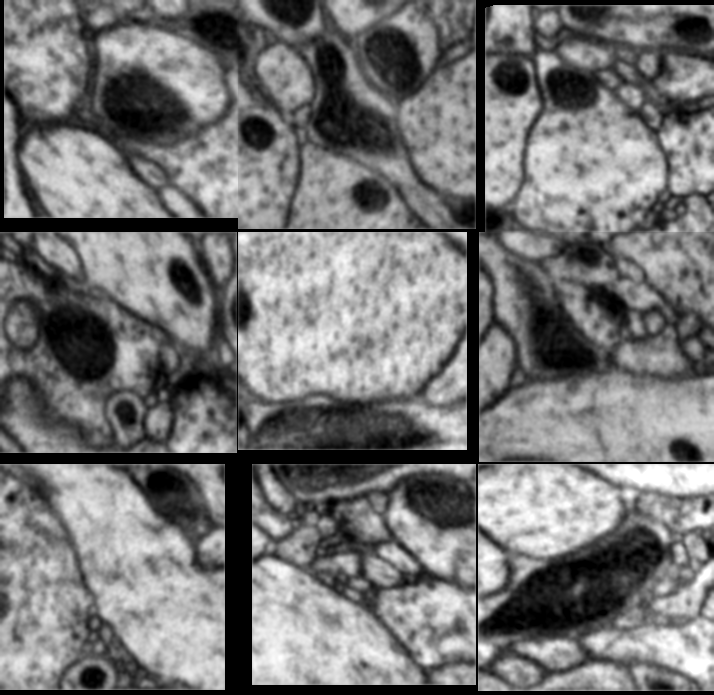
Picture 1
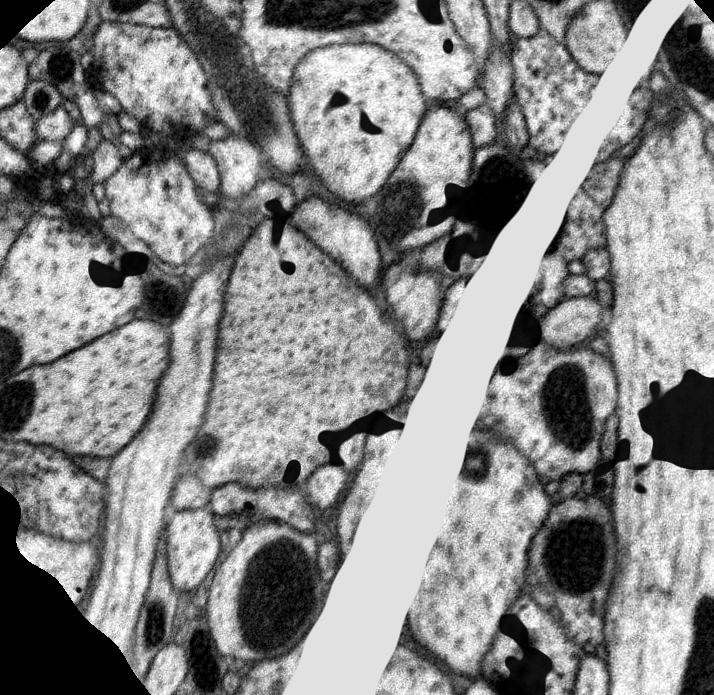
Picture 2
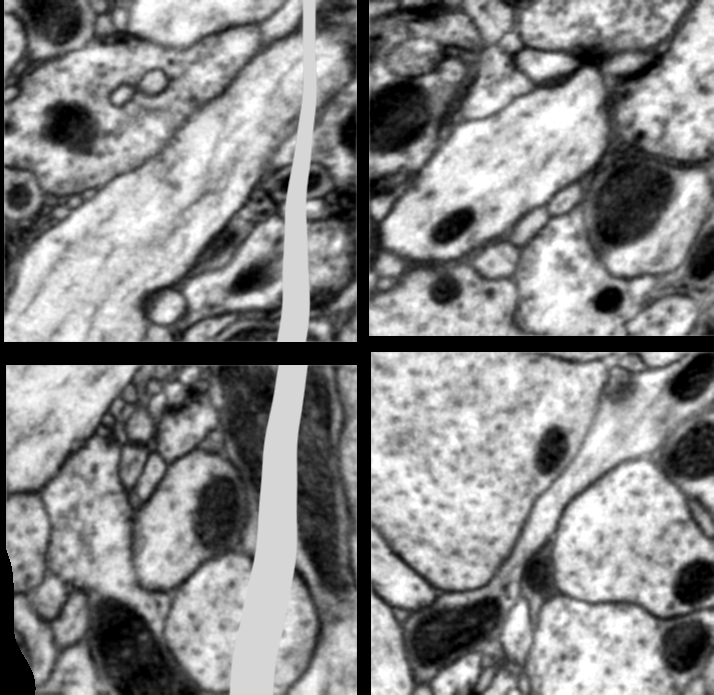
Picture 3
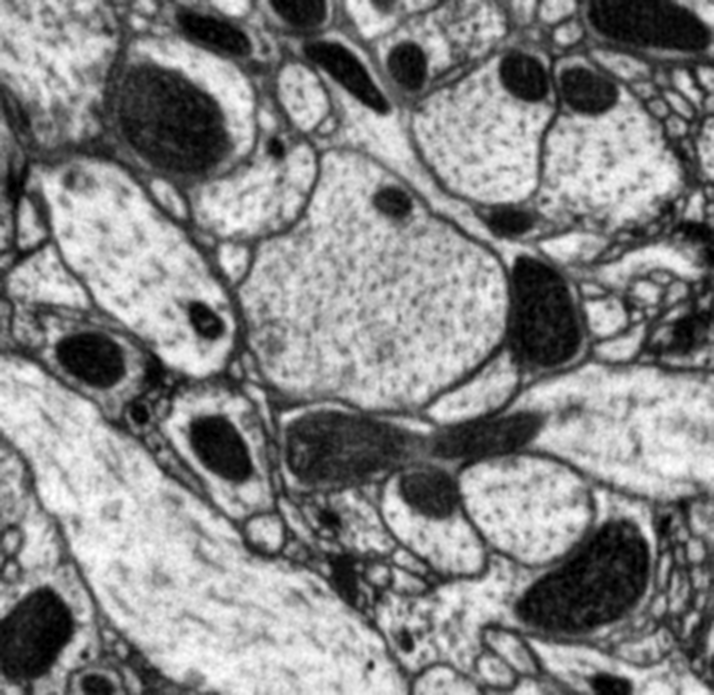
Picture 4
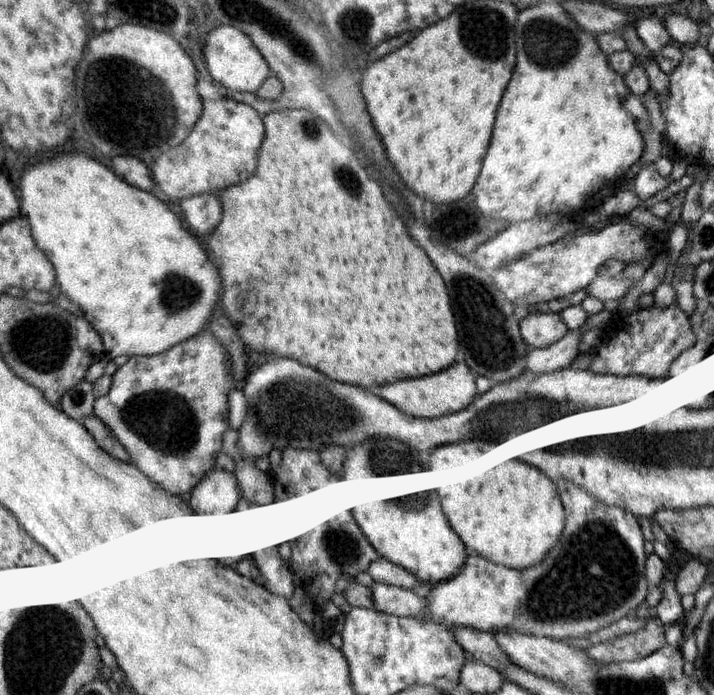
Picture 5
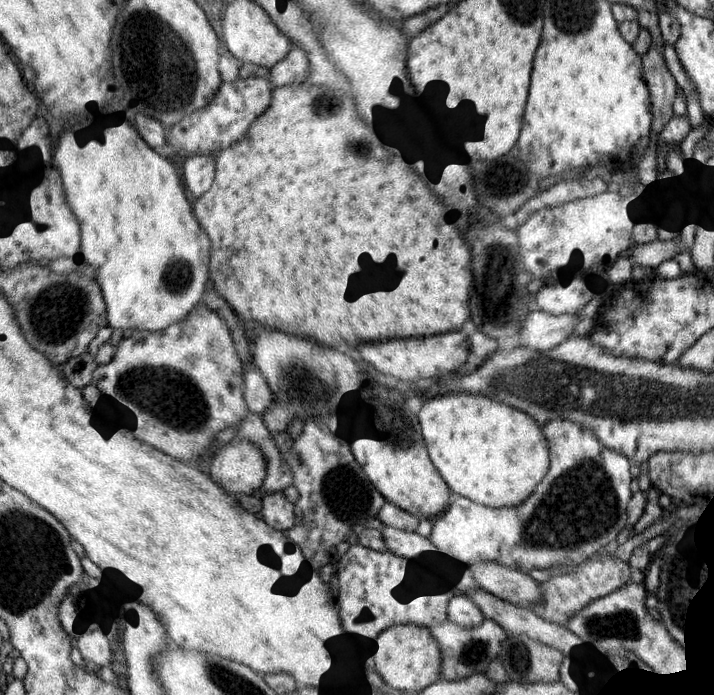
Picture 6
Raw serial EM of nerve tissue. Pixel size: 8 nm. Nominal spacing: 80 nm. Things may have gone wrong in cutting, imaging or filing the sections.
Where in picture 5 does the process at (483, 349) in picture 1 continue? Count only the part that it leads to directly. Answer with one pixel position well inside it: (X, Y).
(430, 398)

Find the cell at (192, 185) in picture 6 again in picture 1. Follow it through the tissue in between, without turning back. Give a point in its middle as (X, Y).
(217, 250)

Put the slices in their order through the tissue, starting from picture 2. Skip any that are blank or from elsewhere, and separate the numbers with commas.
2, 6, 5, 4, 3, 1

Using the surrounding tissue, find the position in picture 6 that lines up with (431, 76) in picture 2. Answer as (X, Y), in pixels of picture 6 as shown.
(469, 512)

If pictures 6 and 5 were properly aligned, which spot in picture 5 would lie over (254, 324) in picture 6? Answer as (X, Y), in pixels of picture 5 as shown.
(265, 353)

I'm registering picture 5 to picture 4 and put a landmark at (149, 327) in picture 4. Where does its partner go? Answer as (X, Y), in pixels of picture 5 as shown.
(103, 302)

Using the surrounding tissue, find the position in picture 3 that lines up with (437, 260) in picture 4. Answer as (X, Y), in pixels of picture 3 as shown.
(495, 518)

